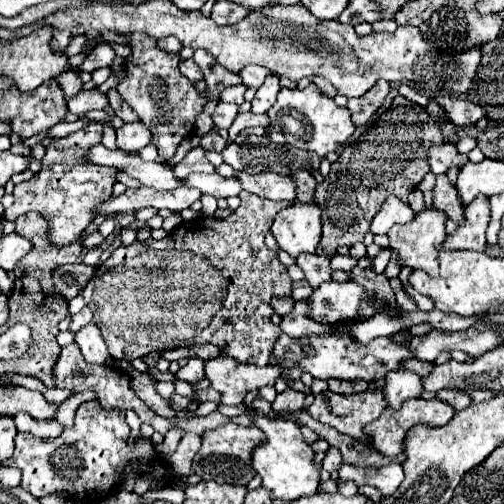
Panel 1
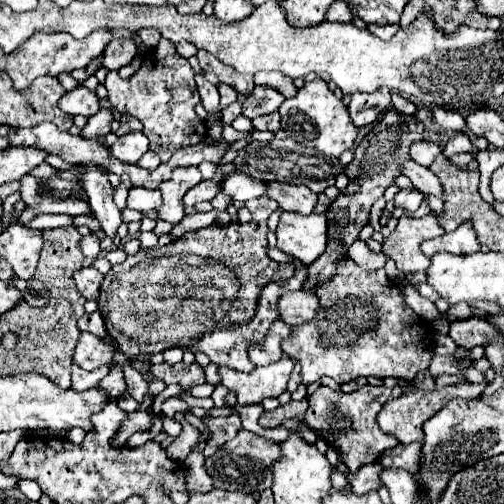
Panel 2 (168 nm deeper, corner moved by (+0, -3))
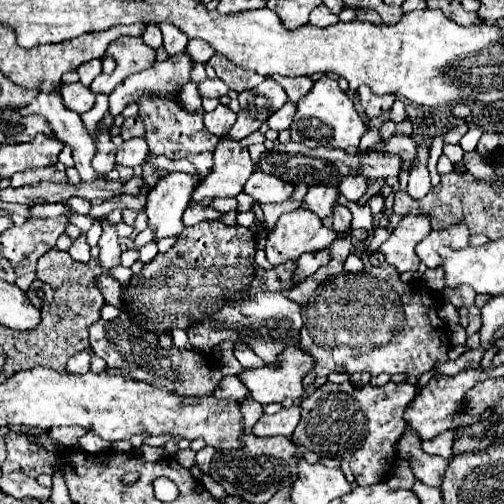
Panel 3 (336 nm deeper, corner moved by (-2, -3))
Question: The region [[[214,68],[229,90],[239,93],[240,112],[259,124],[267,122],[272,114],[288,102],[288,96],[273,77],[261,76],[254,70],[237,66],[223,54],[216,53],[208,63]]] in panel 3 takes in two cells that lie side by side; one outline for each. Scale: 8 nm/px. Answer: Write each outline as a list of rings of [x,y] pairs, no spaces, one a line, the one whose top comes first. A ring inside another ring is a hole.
[[[219,53],[212,56],[207,64],[215,69],[217,77],[225,82],[229,90],[234,90],[237,93],[261,84],[266,77],[257,74],[254,70],[233,64],[231,60]]]
[[[265,77],[261,84],[243,90],[238,95],[240,112],[259,124],[267,122],[272,114],[280,110],[288,102],[288,96],[273,77]]]

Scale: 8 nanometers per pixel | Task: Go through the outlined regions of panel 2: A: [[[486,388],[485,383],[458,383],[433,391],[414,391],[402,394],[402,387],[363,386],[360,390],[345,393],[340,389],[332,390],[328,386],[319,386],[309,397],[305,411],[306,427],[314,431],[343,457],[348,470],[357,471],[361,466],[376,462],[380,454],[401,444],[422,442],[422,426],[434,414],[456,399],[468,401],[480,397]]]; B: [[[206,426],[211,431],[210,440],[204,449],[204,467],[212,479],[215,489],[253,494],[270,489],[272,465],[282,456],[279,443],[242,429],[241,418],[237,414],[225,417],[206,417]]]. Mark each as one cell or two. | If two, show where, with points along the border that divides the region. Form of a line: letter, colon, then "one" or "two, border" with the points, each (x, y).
A: two, border (402, 395), (390, 398), (375, 417), (378, 427), (385, 433), (392, 435), (399, 443)
B: two, border (242, 429), (224, 443), (206, 457)

